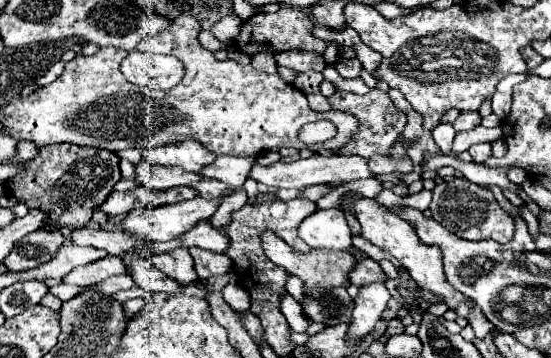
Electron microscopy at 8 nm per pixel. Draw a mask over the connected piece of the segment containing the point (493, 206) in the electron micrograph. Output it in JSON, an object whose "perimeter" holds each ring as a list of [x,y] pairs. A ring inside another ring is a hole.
{"perimeter":[[[453,178],[449,182],[441,182],[433,188],[431,200],[431,214],[433,218],[457,234],[463,240],[495,240],[495,242],[509,242],[515,234],[513,218],[499,206],[493,194],[487,188],[481,188],[465,178]]]}

